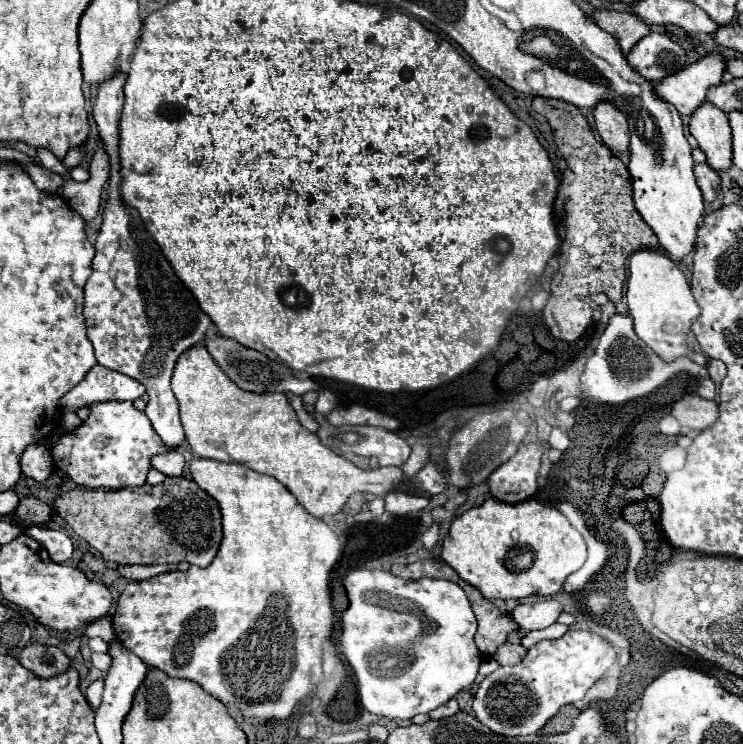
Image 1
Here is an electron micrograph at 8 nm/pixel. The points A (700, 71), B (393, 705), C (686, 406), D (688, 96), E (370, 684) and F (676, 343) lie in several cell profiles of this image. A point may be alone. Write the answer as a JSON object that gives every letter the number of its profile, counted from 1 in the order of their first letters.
{"A":1,"B":2,"C":3,"D":1,"E":2,"F":4}

